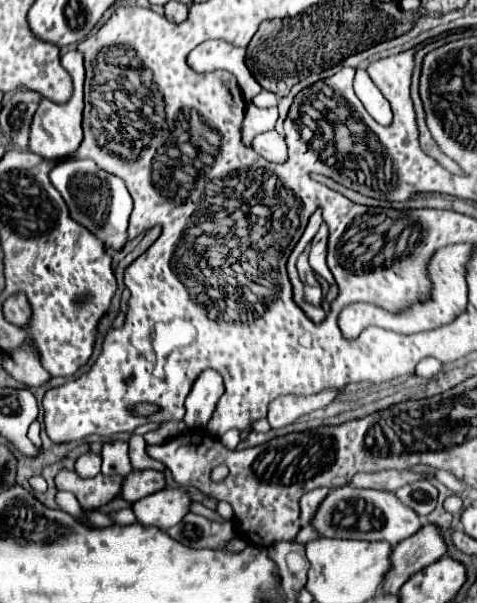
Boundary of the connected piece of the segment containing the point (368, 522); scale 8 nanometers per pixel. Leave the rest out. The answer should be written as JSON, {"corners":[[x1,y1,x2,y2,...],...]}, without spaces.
{"corners":[[352,485,332,489,330,495,318,507,312,525,322,537,388,541,390,545,396,545,398,541,412,537,416,531,422,529,418,513,412,513,412,509,408,509,408,505,404,505,394,493,376,489,356,489]]}

